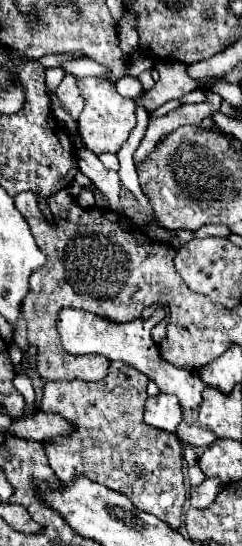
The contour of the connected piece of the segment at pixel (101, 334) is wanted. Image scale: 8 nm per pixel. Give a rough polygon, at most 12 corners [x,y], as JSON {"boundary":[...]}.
{"boundary":[[62,308],[70,354],[100,354],[146,374],[184,410],[200,406],[198,372],[162,360],[152,318],[118,324]]}

